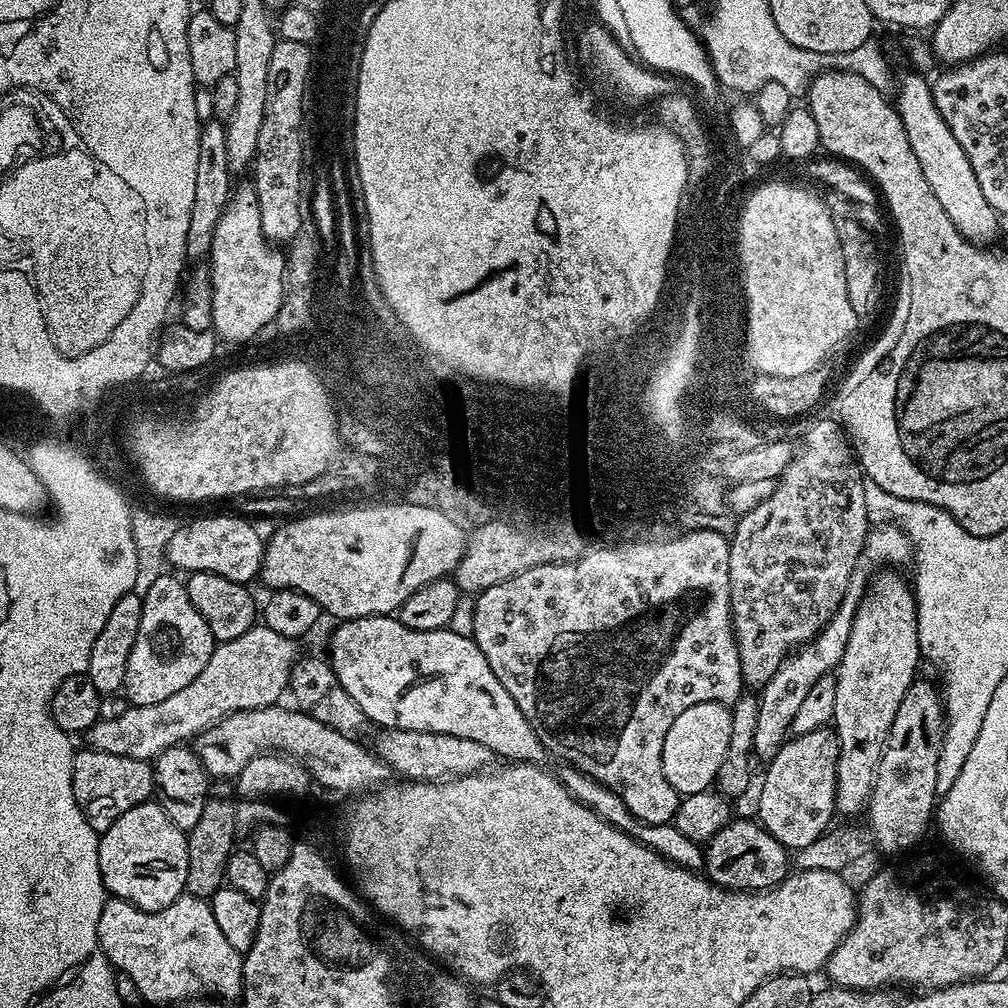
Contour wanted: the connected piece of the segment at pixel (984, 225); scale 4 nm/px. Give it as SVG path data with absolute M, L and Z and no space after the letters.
M912 72L900 80L900 93L894 96L896 113L906 126L906 138L910 138L910 150L918 157L918 166L922 166L922 174L926 174L926 182L938 198L942 210L946 210L946 218L954 222L954 226L967 240L977 246L988 246L1000 232L1001 217L986 202L986 194L982 194L982 186L978 186L978 178L974 175L974 166L970 166L970 158L966 158L966 150L958 146L958 138L950 134L950 126L938 114L938 106L934 106L932 85L923 80L918 73Z

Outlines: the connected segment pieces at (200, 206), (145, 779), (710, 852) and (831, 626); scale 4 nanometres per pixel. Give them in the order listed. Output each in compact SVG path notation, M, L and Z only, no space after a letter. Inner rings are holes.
M213 118L203 121L198 138L198 166L194 169L194 202L190 205L190 227L186 229L186 254L188 260L200 262L212 251L214 230L225 208L232 188L230 175L234 170L228 165L226 154L226 127Z
M87 746L81 748L81 752L79 749L70 760L74 798L84 820L90 822L97 834L102 834L116 819L126 814L126 810L153 799L152 764L138 758L96 752Z
M729 819L724 828L707 841L703 871L712 883L733 890L767 890L776 887L790 874L789 849L767 832L763 824L752 820Z
M860 570L853 572L846 594L828 625L814 639L801 644L795 654L785 658L778 666L778 670L774 670L774 678L770 678L770 682L764 684L758 696L760 701L758 722L752 731L752 752L755 759L757 756L761 762L767 762L774 758L774 754L778 754L780 745L789 735L792 720L802 703L802 698L805 698L807 691L818 678L831 673L844 657L848 635L852 629L852 618L856 615L856 608L864 599L866 591L866 576L864 580L862 572Z

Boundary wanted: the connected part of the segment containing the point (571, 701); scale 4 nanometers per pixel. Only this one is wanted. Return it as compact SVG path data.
M708 528L699 530L688 530L684 532L686 539L676 540L675 543L656 544L656 545L640 545L637 547L616 548L615 551L599 552L588 559L583 559L583 563L577 564L576 568L535 568L535 572L527 571L526 574L519 575L516 578L510 578L506 582L498 582L498 586L490 586L485 592L479 593L474 600L474 626L472 627L472 639L476 641L478 650L482 650L482 654L486 658L486 662L490 666L490 670L494 670L494 678L498 678L498 682L502 682L502 686L506 690L506 694L510 694L510 698L514 698L514 702L518 706L518 710L522 710L522 714L526 718L526 722L530 722L530 726L534 730L534 734L542 742L545 753L557 756L558 759L564 760L565 765L571 766L577 772L585 772L587 776L594 777L598 783L604 784L614 795L617 795L624 804L626 810L630 814L637 816L644 824L670 824L676 819L676 811L681 802L681 795L674 790L674 786L670 786L670 782L666 782L666 774L662 774L662 742L666 738L666 730L670 730L670 726L674 726L674 718L678 718L678 714L682 714L682 710L690 710L690 706L698 706L702 702L714 702L727 704L729 706L736 703L736 699L742 695L742 689L745 687L744 679L740 676L740 659L738 658L738 650L736 649L736 640L732 637L732 607L730 606L730 554L728 546L729 537L723 532L712 531Z

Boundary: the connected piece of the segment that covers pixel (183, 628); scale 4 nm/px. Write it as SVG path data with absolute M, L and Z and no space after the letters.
M160 576L148 589L143 589L142 622L138 622L138 638L134 638L130 662L126 662L122 689L129 705L154 706L154 702L166 702L170 694L190 686L212 657L214 641L210 626L194 610L187 583L176 576Z

